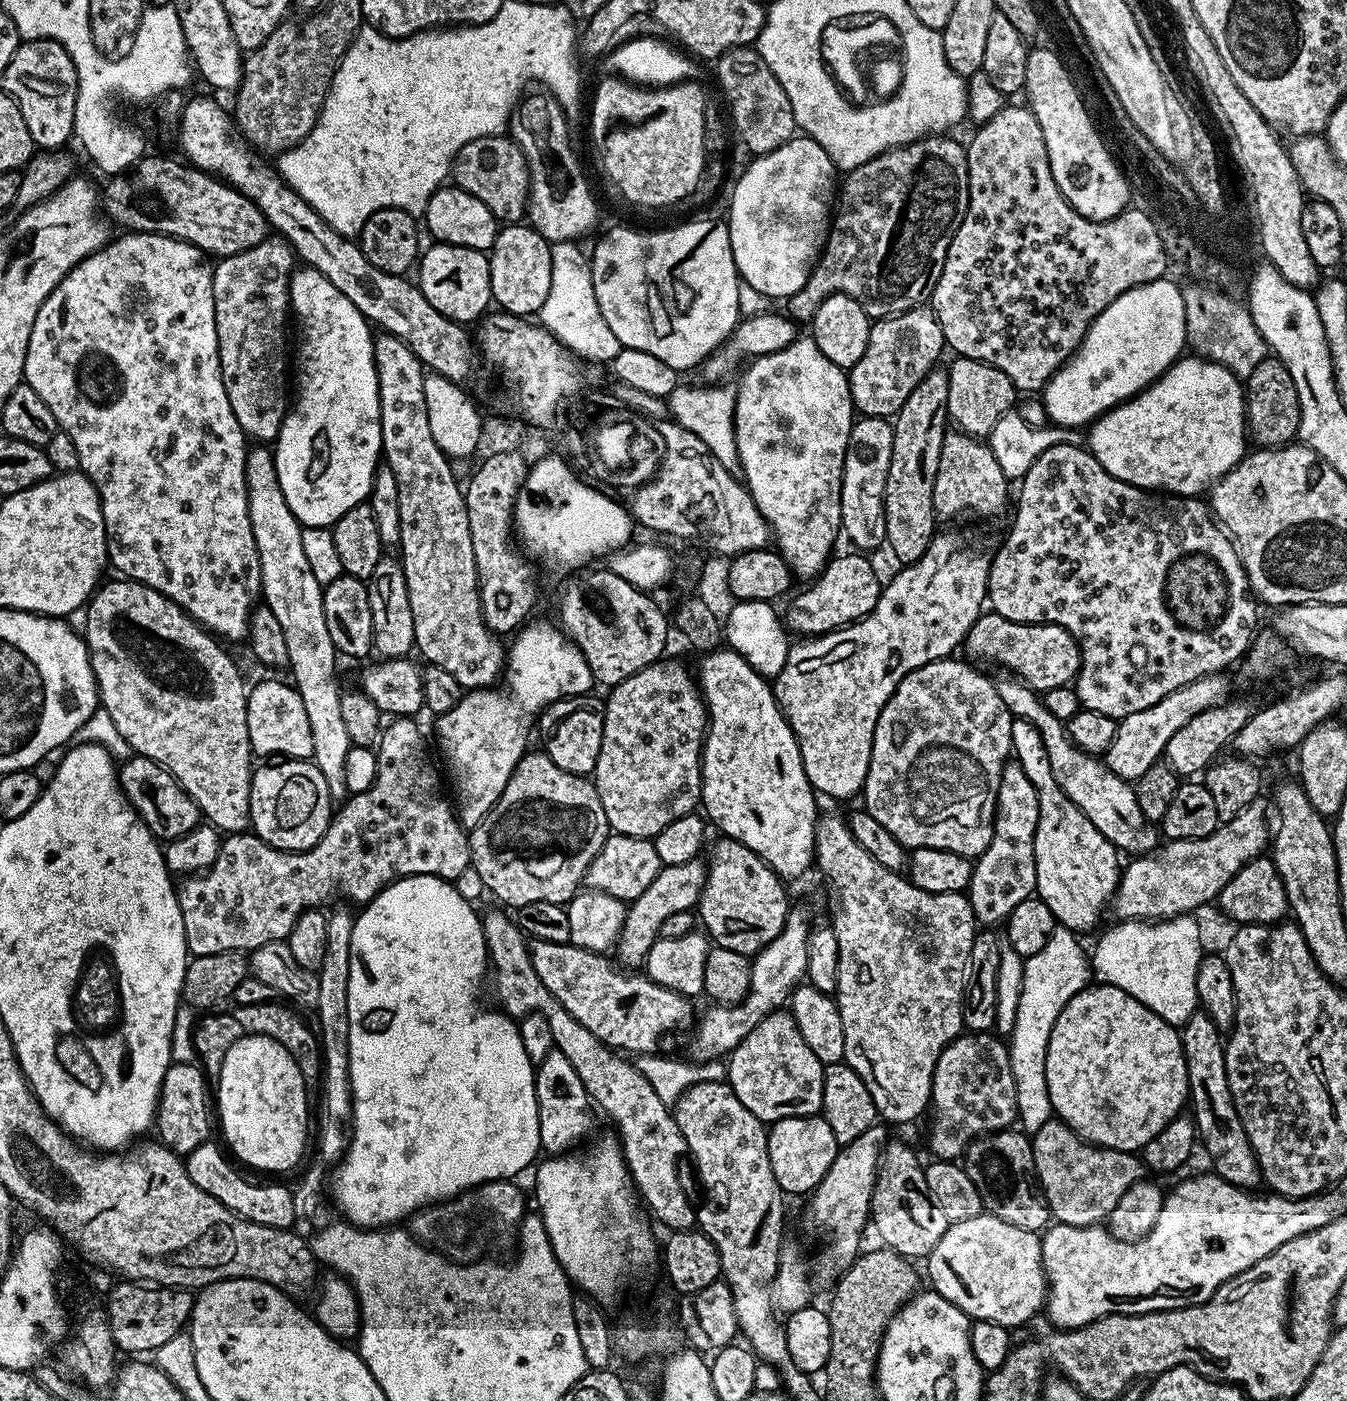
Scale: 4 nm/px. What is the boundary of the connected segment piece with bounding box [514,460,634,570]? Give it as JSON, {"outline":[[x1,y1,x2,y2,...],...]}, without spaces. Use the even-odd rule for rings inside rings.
{"outline":[[539,460,531,465,526,481,528,492,547,497,547,492,560,492,565,488,574,492,572,508,544,508,545,506,520,506,514,513,514,532,529,557,537,556,540,560,553,560,560,568,580,570,589,563,591,556,604,556,625,547,633,539,634,521,631,515,615,518,612,524,600,524,602,500,583,479,572,481,572,476,564,476,564,466,549,466],[629,539,629,540,628,540],[524,543,524,544,523,544],[585,563,585,564,584,564]]}

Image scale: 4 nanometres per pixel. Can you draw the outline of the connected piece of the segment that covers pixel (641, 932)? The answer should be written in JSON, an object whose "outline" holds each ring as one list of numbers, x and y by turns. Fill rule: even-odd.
{"outline":[[700,858,682,862,682,866,663,865,658,878,654,878,654,882,650,882,650,886,646,886,646,890,642,890,642,894,638,894,638,898,627,905,628,913,620,931,620,939,617,940,614,949,614,956,617,956,615,959,625,969,636,970,643,965,650,946,654,946,654,942,660,935,662,922,666,922,670,914,687,912,699,905,705,875,706,864]]}

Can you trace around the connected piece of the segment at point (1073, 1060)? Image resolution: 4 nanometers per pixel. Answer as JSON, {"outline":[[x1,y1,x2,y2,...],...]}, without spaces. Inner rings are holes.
{"outline":[[1093,983,1084,988,1058,1014,1046,1050,1046,1086,1050,1090,1053,1113,1069,1124,1080,1137,1102,1148,1139,1153,1140,1149,1185,1111,1188,1100,1186,1058,1182,1054,1180,1032,1154,1010,1130,998,1118,986]]}

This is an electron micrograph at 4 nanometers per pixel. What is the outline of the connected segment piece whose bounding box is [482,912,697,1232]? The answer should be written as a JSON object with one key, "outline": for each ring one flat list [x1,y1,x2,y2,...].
{"outline":[[500,912,483,913,482,923,490,961,490,984,492,980,492,988,496,991,496,1000,501,1004,497,1005,513,1018,521,1018,531,1012,541,1012,548,1016,555,1048,562,1050,562,1054,566,1054,566,1058,570,1058,570,1066,574,1066,578,1078,582,1078,589,1097,597,1105,600,1103,604,1107,605,1114,616,1123,617,1130,615,1129,615,1131,618,1133,618,1139,624,1149,624,1161,628,1163,628,1175,632,1178,643,1207,649,1213,652,1211,672,1232,696,1228,697,1205,692,1204,683,1182,680,1181,679,1156,685,1155,686,1147,682,1132,678,1128,678,1122,673,1116,673,1109,658,1098,653,1087,650,1086,650,1082,637,1070,631,1059,625,1058,619,1051,609,1048,594,1034,590,1034,590,1030,586,1030,586,1026,582,1026,582,1022,573,1018,554,998,554,994,550,994,550,990,546,990,546,986,542,986,538,973,534,970,534,962,530,962,529,941,511,915,503,916]]}

